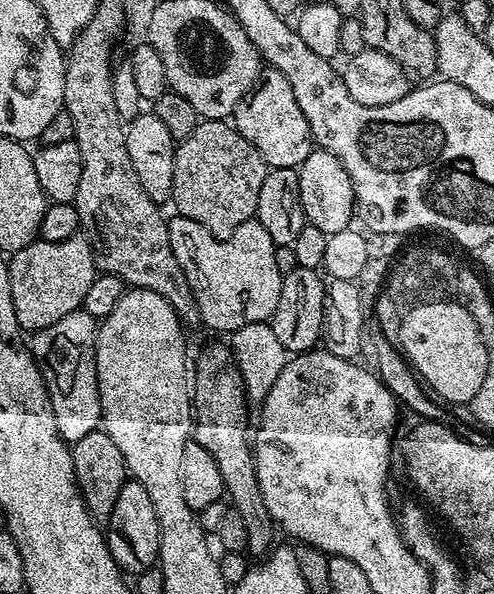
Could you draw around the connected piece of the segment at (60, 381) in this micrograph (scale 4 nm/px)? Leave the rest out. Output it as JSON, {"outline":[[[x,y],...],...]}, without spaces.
{"outline":[[[85,310],[61,317],[57,325],[34,332],[29,339],[29,350],[39,366],[41,377],[47,386],[49,401],[53,405],[53,417],[57,421],[57,433],[64,443],[74,445],[88,433],[100,430],[103,414],[97,385],[95,364],[95,337],[97,320]]]}

